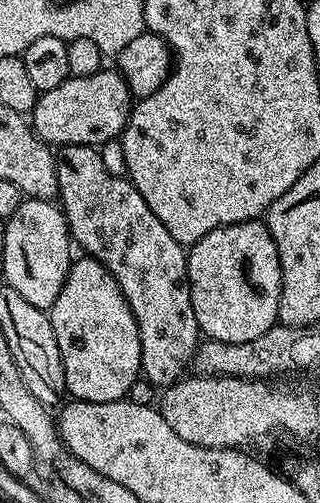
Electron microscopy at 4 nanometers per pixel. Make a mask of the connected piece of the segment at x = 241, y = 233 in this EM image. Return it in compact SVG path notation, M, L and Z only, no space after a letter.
M260 219L244 220L238 224L228 224L222 228L211 230L199 242L191 245L187 252L189 262L189 289L191 290L191 306L195 310L195 322L198 329L208 339L218 340L219 342L251 342L251 338L259 338L267 334L274 324L278 323L277 311L279 310L279 294L281 293L281 267L279 266L279 250L275 246L275 238L271 238L269 225Z

